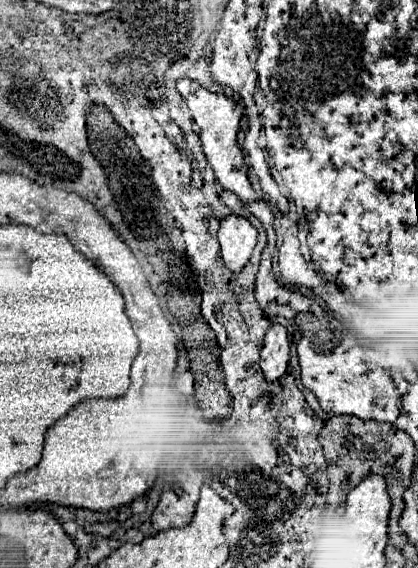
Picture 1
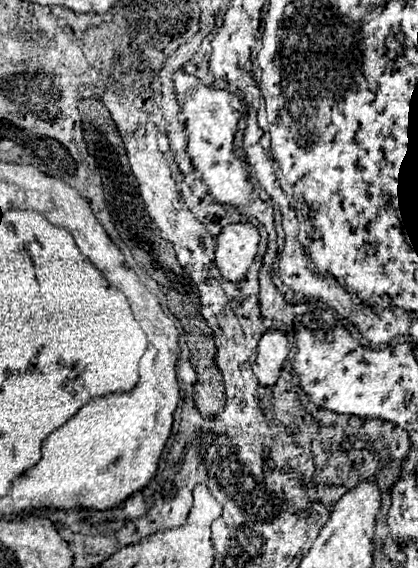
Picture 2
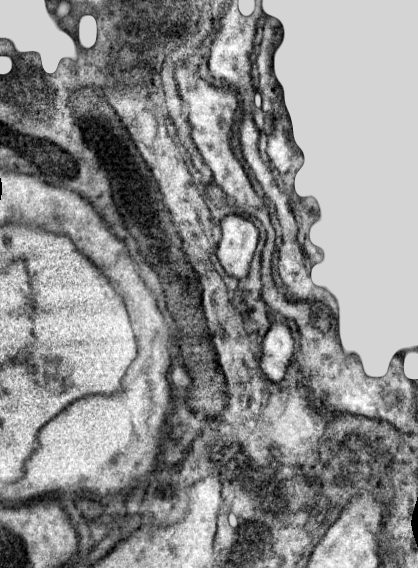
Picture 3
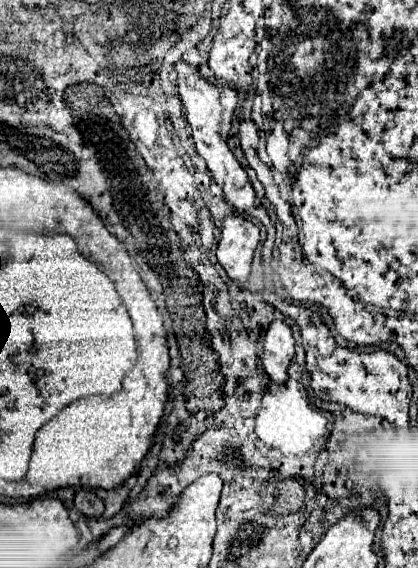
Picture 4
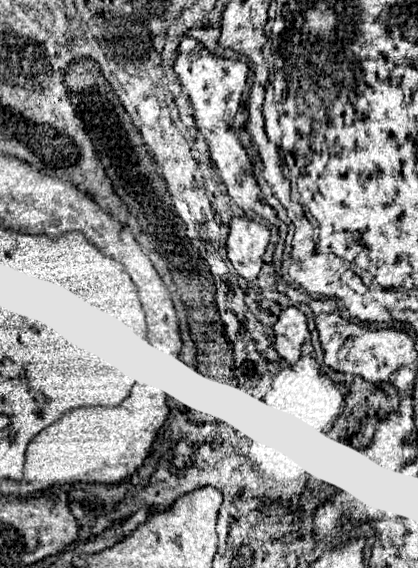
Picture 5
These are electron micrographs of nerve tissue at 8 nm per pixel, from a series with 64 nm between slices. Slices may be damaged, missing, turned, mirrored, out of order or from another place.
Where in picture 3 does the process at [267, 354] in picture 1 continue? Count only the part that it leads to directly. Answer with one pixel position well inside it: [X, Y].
[278, 348]

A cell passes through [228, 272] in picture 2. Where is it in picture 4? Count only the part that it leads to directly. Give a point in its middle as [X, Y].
[239, 239]

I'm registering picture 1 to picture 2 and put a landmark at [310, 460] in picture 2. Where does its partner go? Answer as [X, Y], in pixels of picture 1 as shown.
[317, 457]

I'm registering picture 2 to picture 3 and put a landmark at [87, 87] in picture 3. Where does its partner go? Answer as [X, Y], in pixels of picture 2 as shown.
[89, 89]

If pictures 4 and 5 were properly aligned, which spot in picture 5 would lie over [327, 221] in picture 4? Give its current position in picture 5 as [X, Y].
[340, 212]

